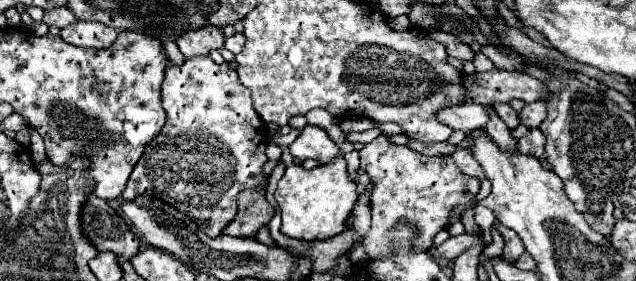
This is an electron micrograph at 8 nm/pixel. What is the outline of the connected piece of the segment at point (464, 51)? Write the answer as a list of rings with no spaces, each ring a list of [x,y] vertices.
[[[429,30],[428,33],[431,33],[431,37],[434,40],[442,43],[442,45],[446,47],[446,53],[448,53],[450,57],[456,57],[456,59],[462,59],[462,61],[474,61],[474,55],[476,55],[476,53],[474,53],[466,43],[458,41],[456,35],[450,35],[450,33],[444,31],[433,30]]]

